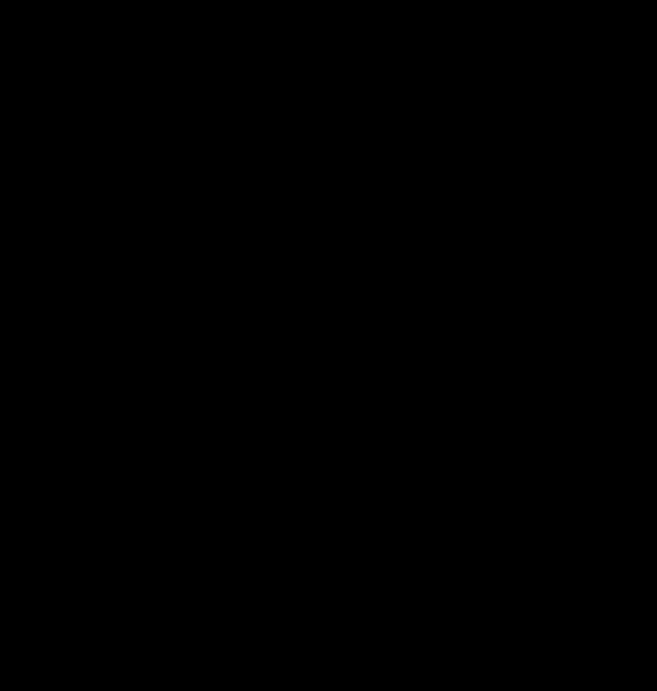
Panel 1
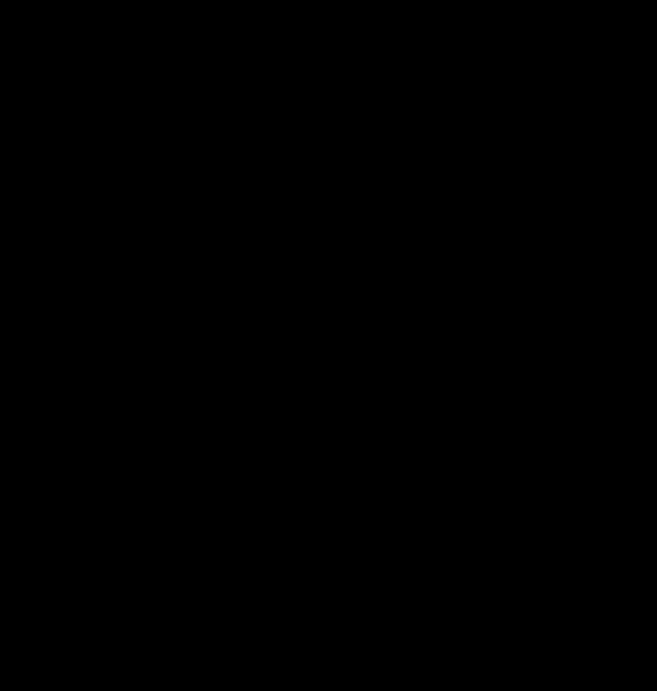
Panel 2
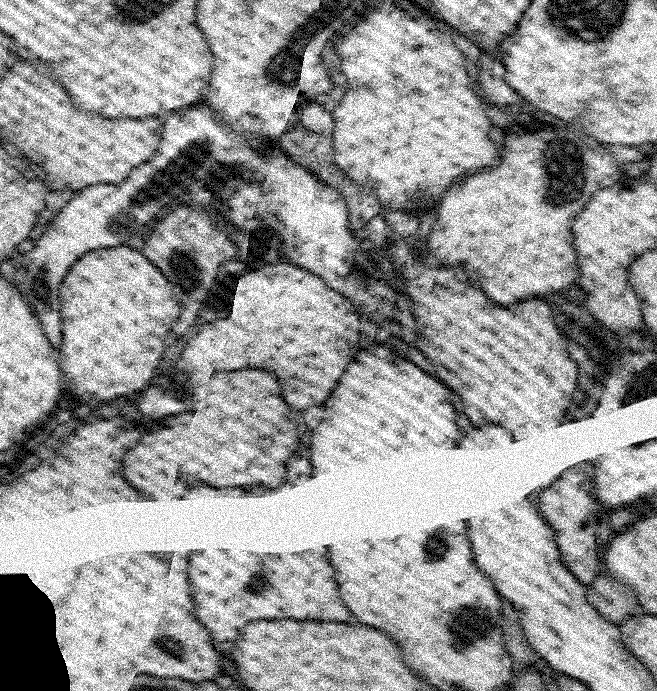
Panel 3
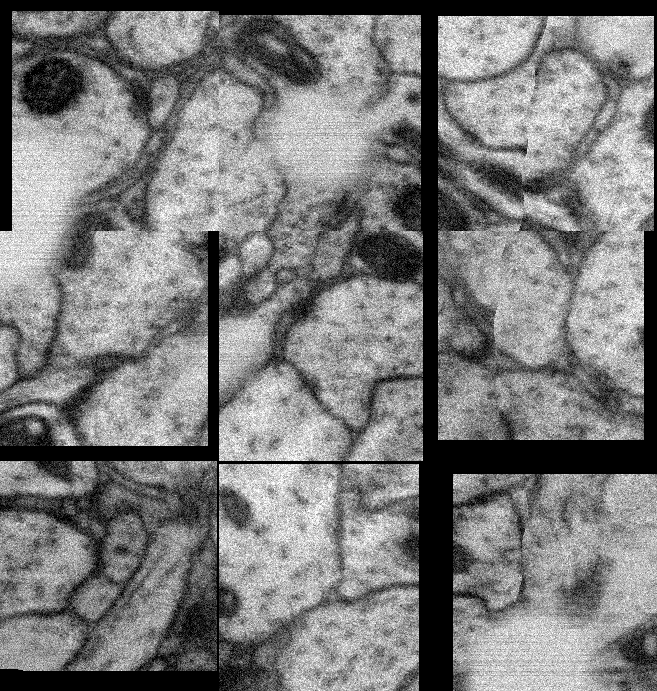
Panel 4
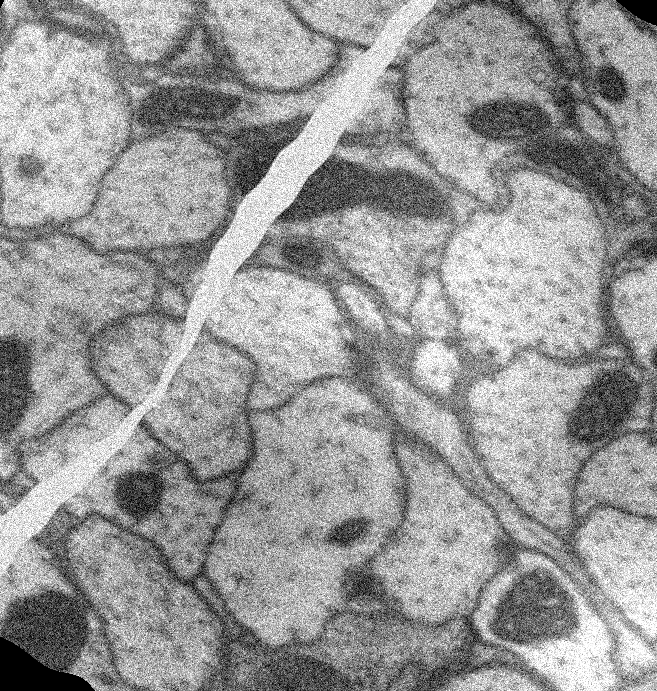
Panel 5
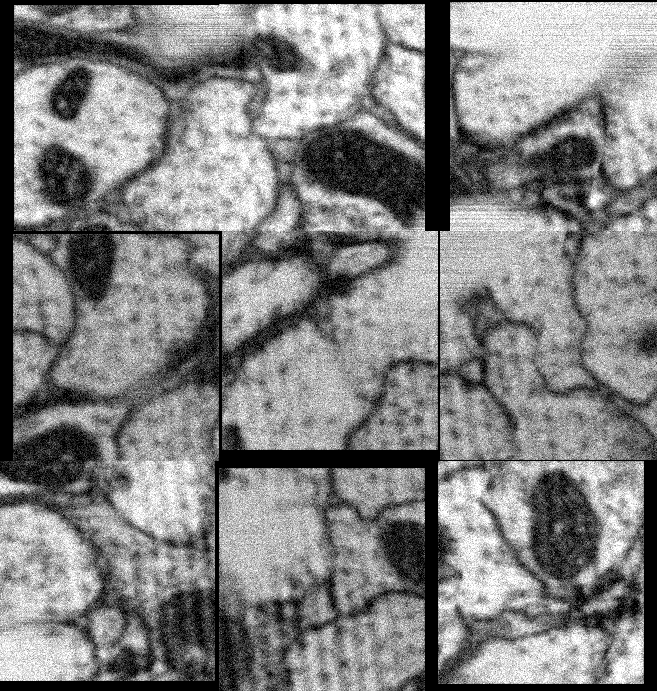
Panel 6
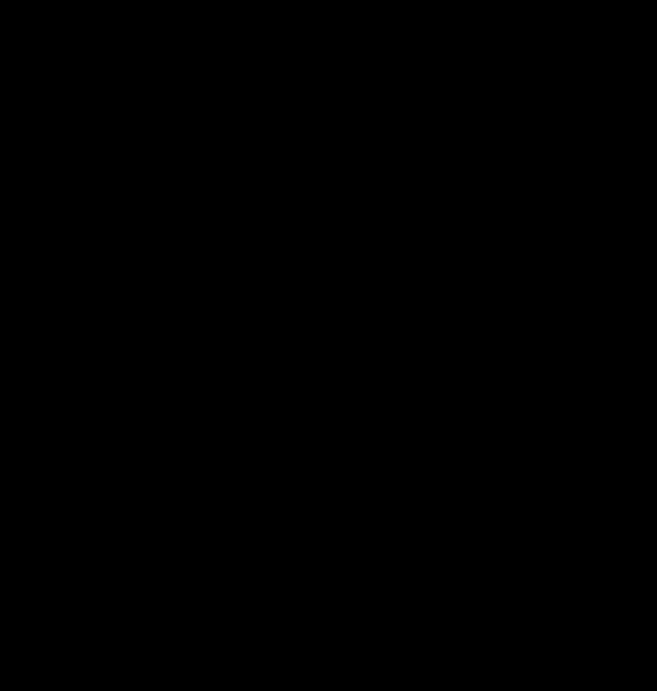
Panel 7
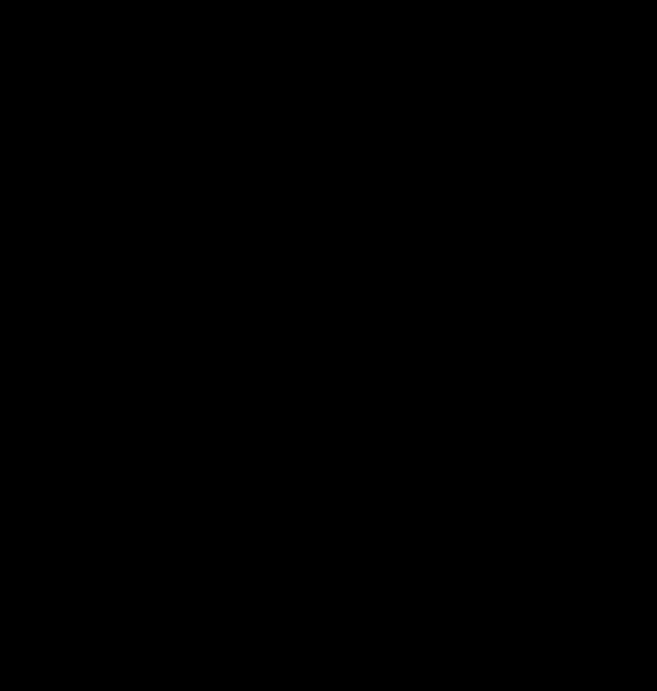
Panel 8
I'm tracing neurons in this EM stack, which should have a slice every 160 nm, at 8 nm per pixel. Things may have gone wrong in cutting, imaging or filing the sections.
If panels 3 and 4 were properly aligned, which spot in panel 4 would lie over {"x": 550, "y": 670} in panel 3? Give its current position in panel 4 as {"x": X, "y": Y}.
{"x": 165, "y": 652}

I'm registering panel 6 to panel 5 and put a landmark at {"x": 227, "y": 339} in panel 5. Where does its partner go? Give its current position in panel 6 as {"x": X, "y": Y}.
{"x": 431, "y": 361}

